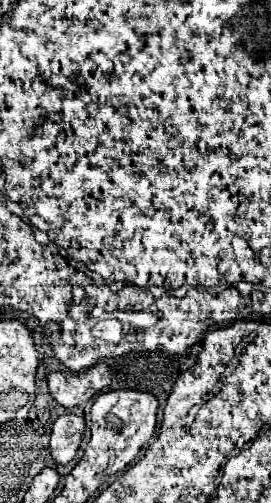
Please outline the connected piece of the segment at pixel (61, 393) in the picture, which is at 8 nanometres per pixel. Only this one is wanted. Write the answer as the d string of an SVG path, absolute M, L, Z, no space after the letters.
M102 362L82 372L52 372L48 376L48 388L52 398L66 408L88 402L92 396L108 388L110 382L112 370L108 364Z

